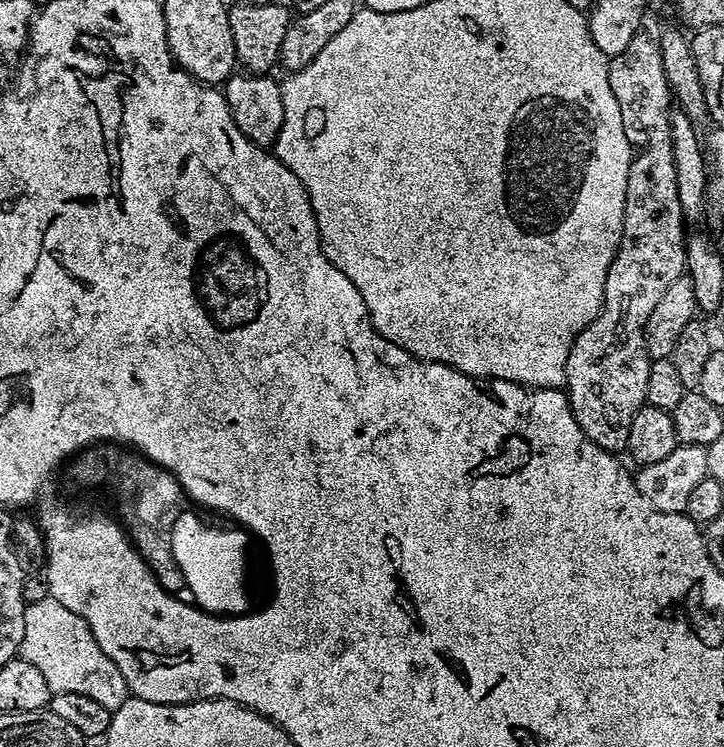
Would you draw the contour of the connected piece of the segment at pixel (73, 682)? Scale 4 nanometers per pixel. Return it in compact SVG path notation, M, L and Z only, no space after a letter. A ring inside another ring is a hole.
M49 598L27 605L24 617L26 630L19 655L30 666L42 670L42 678L46 678L46 686L50 686L52 693L86 694L86 698L94 698L94 702L112 713L129 700L128 683L122 678L122 670L98 646L90 626L74 610L66 610L62 602Z

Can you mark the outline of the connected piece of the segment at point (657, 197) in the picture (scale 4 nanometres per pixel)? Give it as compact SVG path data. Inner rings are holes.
M637 34L630 42L630 46L626 46L626 50L622 50L622 54L618 54L609 59L608 77L610 78L610 90L614 90L614 98L618 98L618 110L622 110L622 130L626 130L626 138L632 144L633 149L638 151L632 157L630 174L626 182L624 229L620 235L620 246L616 249L616 257L613 258L610 270L606 274L604 306L600 310L600 315L594 318L594 322L590 322L586 325L574 338L574 346L570 346L570 358L566 362L564 379L566 381L568 405L572 408L572 413L578 422L578 426L582 430L582 434L586 434L586 438L590 438L590 442L594 442L602 450L606 450L613 454L620 454L620 452L623 453L628 446L628 435L630 434L632 415L635 414L638 409L643 408L646 403L646 381L650 378L652 360L649 357L648 351L642 347L642 330L646 326L646 322L650 318L654 306L658 306L658 302L662 302L662 294L666 294L666 290L669 286L676 280L681 279L686 272L686 231L684 232L684 228L686 229L686 221L684 212L681 210L680 203L678 202L676 175L674 174L674 154L671 148L671 126L669 124L669 113L672 100L668 83L664 79L662 54L660 53L657 41L655 39L648 39L643 34Z

